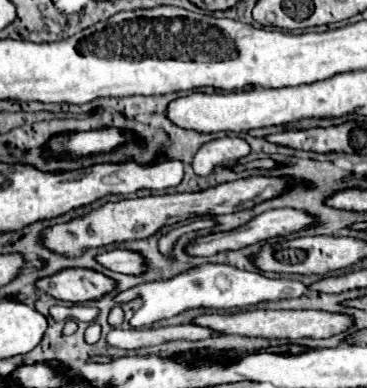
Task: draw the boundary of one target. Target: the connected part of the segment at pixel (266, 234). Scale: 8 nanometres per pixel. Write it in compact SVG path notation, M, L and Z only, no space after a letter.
M281 208L281 210L269 210L269 212L263 212L261 216L253 218L249 224L237 228L237 230L231 230L231 232L215 232L215 234L209 234L209 236L203 236L199 238L197 242L189 244L187 252L191 256L213 256L217 252L227 252L227 250L239 250L239 248L245 248L245 246L251 246L251 244L257 244L257 242L263 242L263 240L269 240L269 238L275 238L275 236L289 236L289 234L295 234L295 232L301 232L309 226L315 224L315 216L303 212L303 210L295 210L295 208Z

